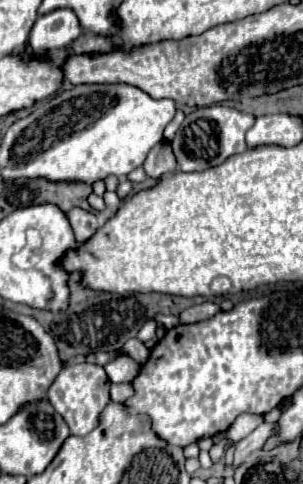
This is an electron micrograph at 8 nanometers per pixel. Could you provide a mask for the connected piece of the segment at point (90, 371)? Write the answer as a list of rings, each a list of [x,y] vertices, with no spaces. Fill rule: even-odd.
[[[87,362],[75,364],[69,368],[63,368],[57,374],[57,378],[53,380],[53,384],[47,390],[47,398],[53,404],[53,408],[63,416],[71,434],[83,436],[97,426],[97,416],[99,416],[101,408],[105,408],[105,404],[109,402],[109,384],[111,382],[105,374],[103,366],[87,364]]]

